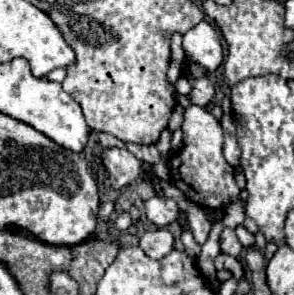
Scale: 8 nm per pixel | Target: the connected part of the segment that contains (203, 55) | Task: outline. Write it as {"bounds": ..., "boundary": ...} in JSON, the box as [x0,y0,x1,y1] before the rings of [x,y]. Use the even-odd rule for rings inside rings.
{"bounds":[182,20,224,76],"boundary":[[[204,20],[184,34],[182,48],[184,48],[186,60],[190,64],[200,66],[206,72],[206,76],[216,72],[216,68],[222,64],[222,58],[224,58],[222,44],[216,30]]]}

